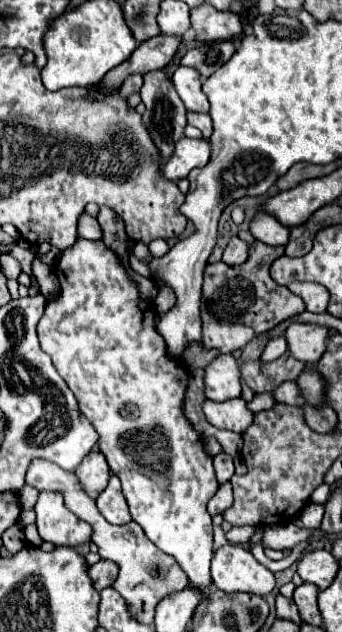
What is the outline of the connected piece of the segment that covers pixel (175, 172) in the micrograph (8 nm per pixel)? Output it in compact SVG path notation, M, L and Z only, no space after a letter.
M181 138L175 144L173 154L169 156L169 160L163 166L163 176L167 180L181 180L187 178L187 174L193 168L201 168L209 162L209 154L211 154L211 146L203 140L203 138Z

